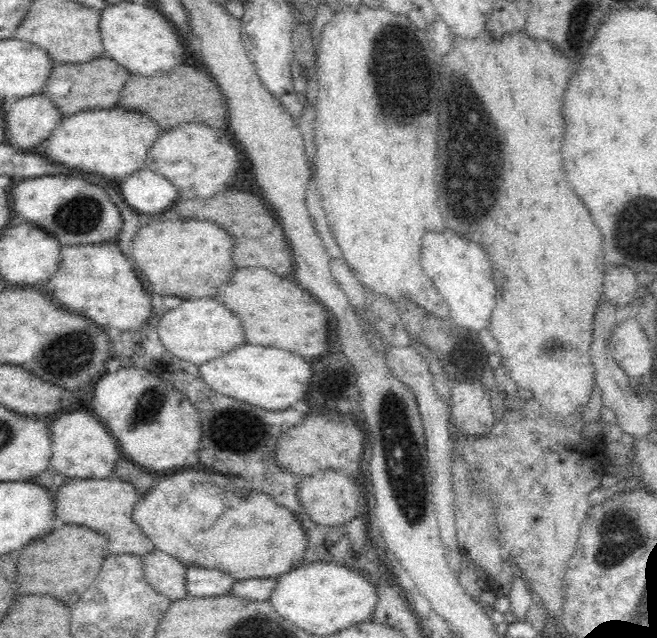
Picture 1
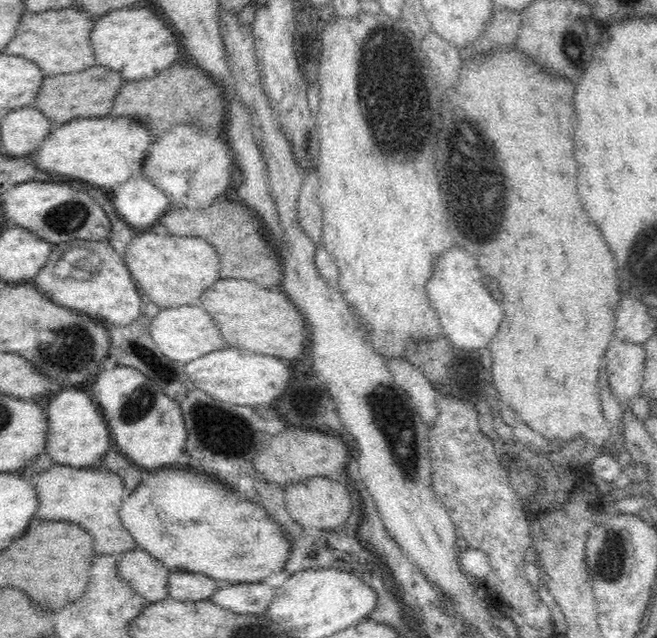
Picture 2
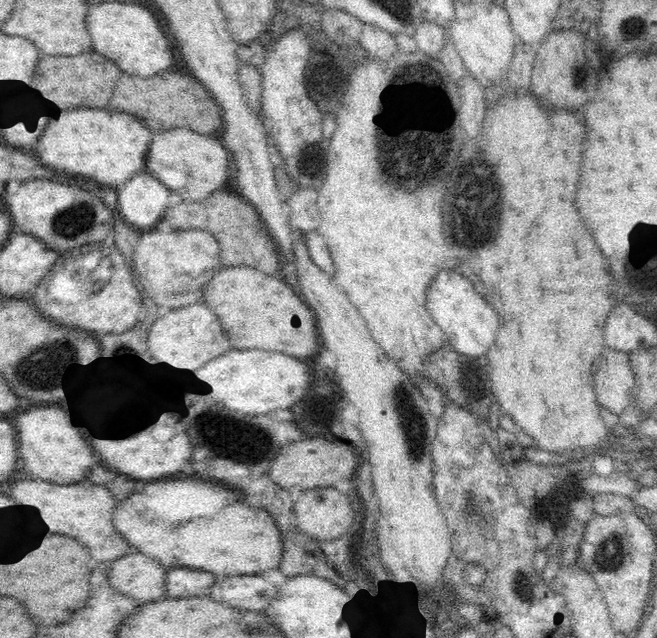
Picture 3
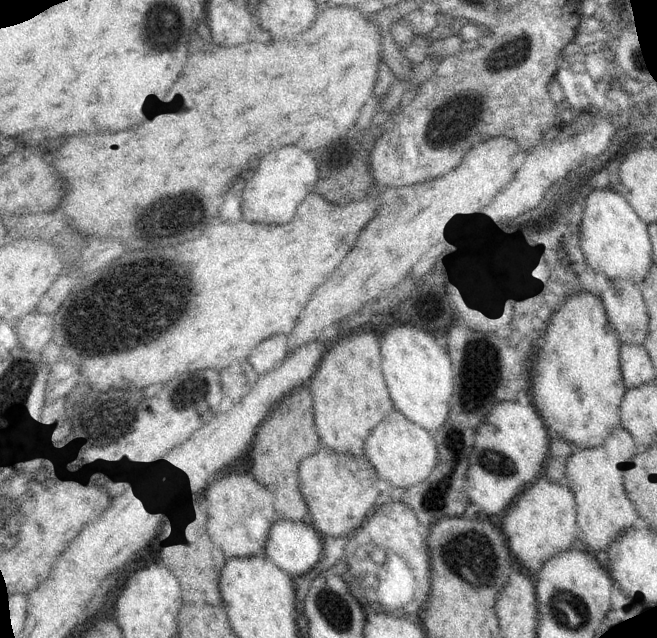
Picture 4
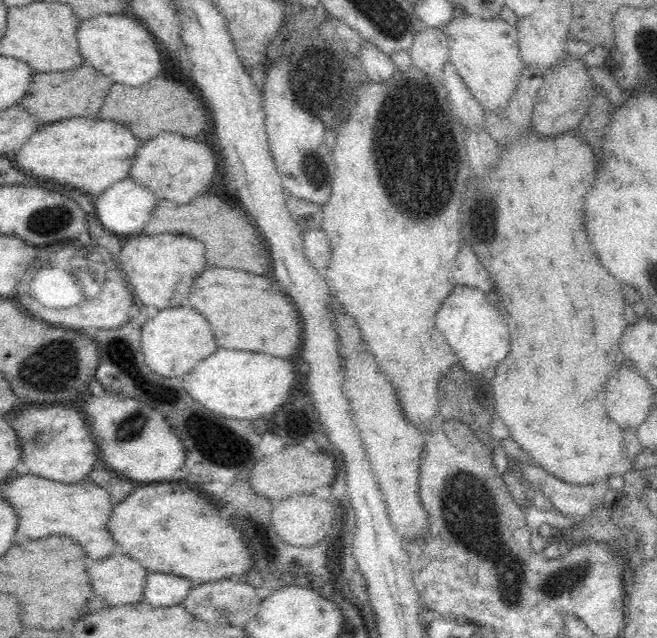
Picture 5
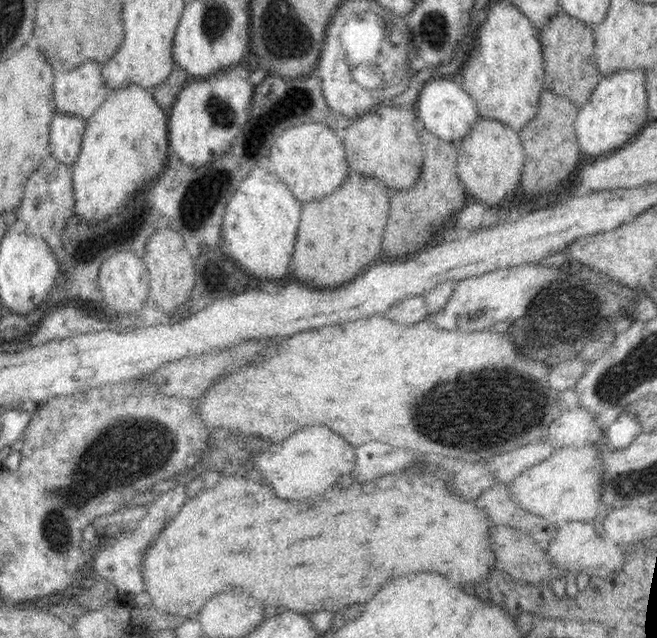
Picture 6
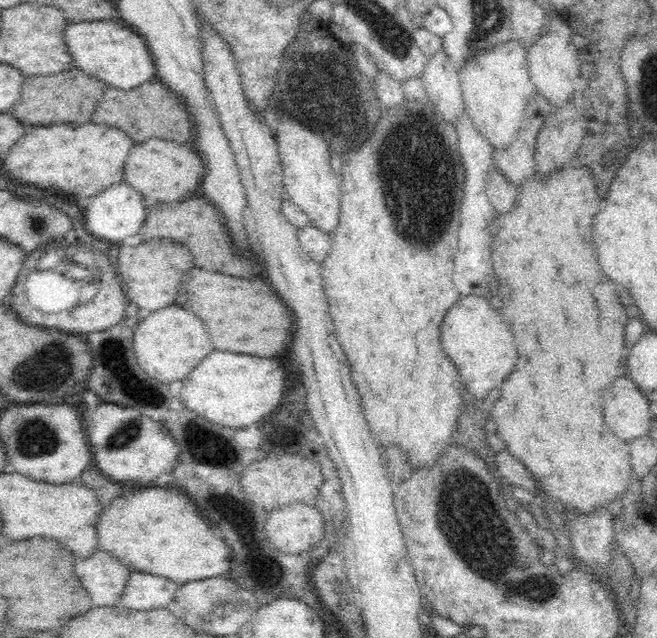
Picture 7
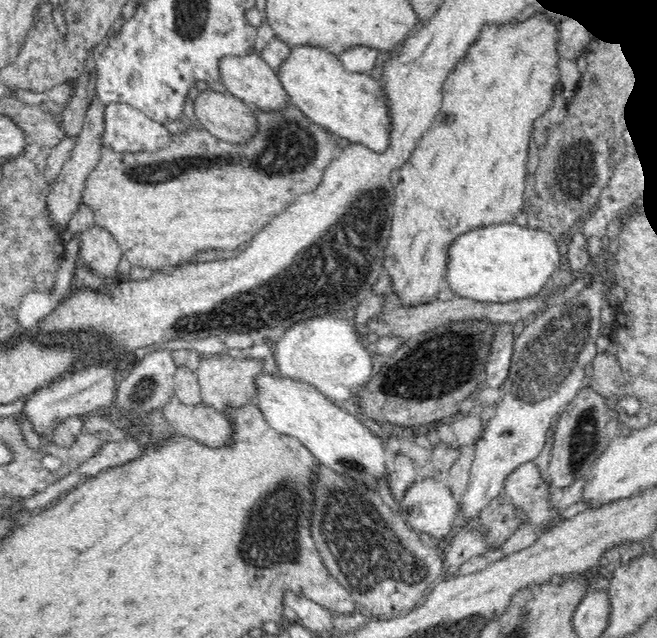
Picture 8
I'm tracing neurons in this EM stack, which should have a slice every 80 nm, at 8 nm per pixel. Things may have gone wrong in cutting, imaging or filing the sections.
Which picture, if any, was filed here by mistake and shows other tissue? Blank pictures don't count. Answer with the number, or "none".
8

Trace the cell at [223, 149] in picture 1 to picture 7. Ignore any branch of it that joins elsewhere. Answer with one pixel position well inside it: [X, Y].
[161, 171]

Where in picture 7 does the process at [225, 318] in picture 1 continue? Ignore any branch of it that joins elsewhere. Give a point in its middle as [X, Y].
[169, 343]

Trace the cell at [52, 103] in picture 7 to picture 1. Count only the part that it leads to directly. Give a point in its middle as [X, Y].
[74, 87]

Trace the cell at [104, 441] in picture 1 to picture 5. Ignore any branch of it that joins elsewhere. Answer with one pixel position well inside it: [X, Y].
[56, 444]

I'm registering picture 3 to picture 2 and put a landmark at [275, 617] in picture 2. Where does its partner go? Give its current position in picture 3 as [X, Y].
[279, 613]

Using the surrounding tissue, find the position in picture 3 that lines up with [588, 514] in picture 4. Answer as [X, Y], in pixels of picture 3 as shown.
[40, 492]

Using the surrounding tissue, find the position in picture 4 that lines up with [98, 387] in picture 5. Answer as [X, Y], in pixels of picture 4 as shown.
[476, 509]

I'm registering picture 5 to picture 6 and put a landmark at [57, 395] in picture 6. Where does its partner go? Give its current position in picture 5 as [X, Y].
[414, 589]

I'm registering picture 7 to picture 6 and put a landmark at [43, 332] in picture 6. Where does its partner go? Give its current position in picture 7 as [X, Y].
[352, 604]

